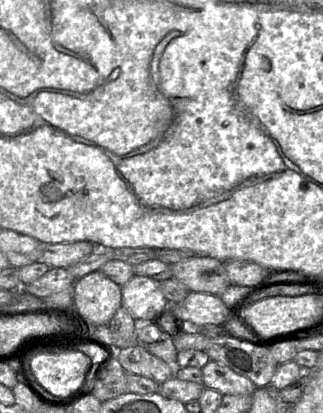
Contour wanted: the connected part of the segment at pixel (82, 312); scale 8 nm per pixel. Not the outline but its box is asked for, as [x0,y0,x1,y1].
[73,271,122,328]

